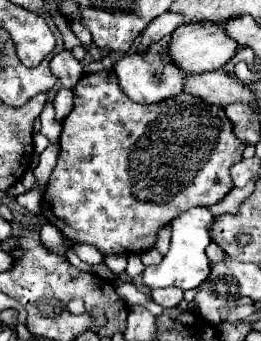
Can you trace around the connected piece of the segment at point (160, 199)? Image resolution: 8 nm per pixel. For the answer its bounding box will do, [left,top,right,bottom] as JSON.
[41,70,245,256]

